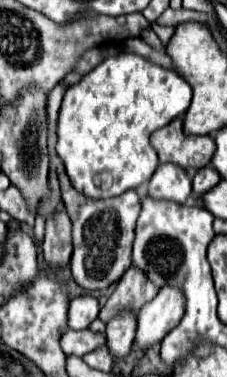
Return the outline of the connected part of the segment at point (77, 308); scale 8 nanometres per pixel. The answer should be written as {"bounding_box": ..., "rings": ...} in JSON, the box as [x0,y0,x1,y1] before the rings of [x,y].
{"bounding_box":[68,296,98,330],"rings":[[[78,296],[70,300],[68,306],[68,328],[72,330],[84,330],[90,326],[90,322],[98,316],[98,300],[92,296]]]}

